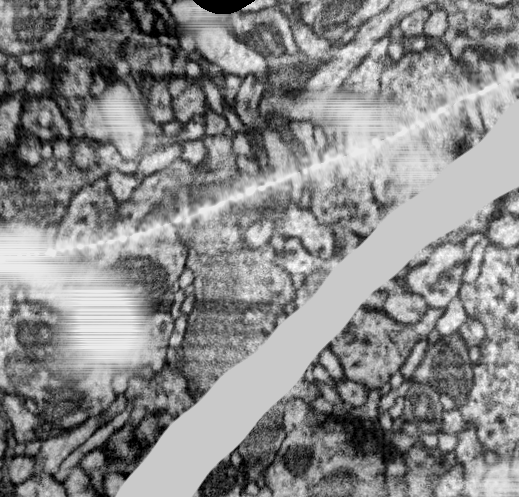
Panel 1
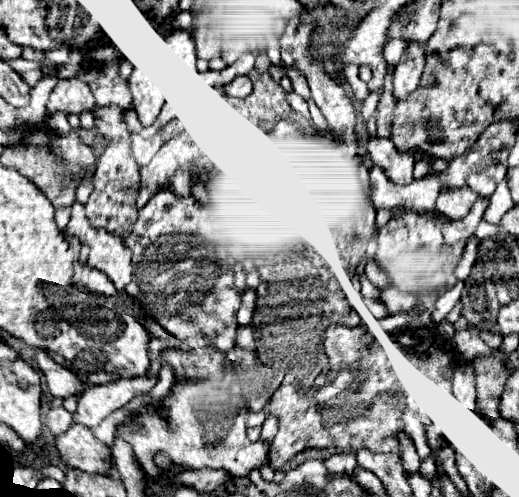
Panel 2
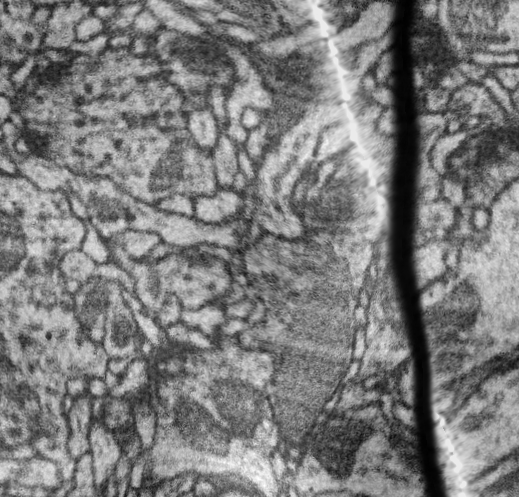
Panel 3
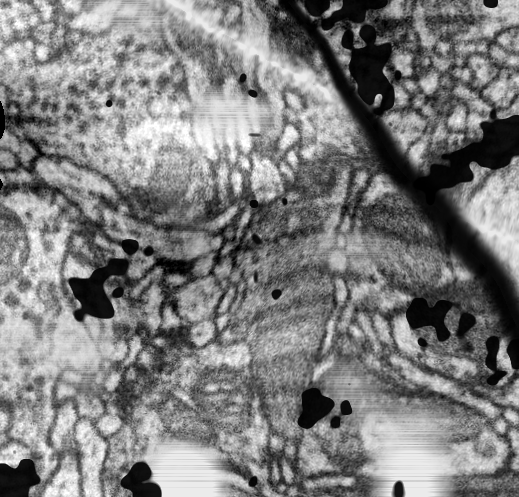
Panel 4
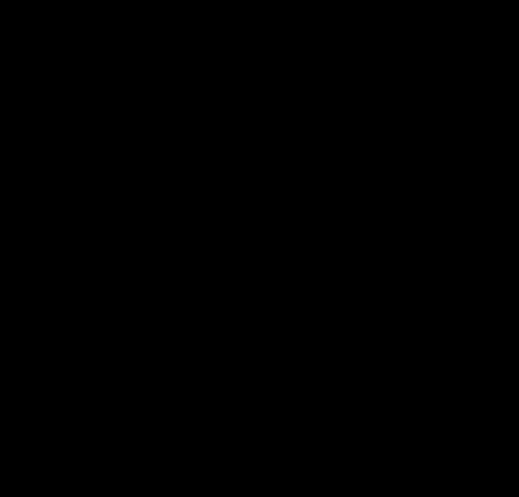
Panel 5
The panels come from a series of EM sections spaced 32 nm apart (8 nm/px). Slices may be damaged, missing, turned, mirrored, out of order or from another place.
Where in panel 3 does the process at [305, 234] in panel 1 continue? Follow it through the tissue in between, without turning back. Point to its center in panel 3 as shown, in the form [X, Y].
[210, 209]

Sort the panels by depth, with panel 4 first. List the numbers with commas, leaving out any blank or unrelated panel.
4, 3, 2, 1

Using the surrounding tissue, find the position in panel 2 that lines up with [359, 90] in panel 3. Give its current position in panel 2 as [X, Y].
[268, 54]

